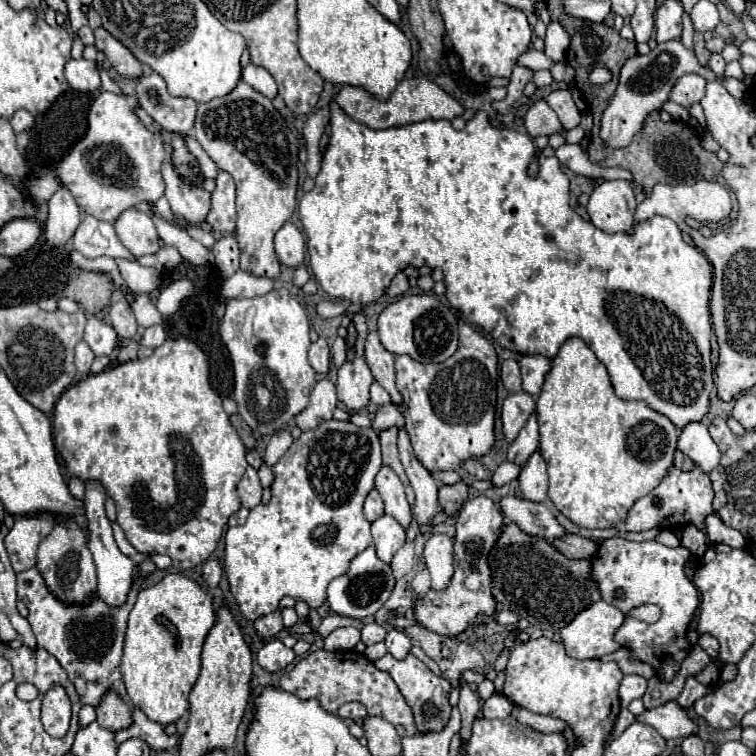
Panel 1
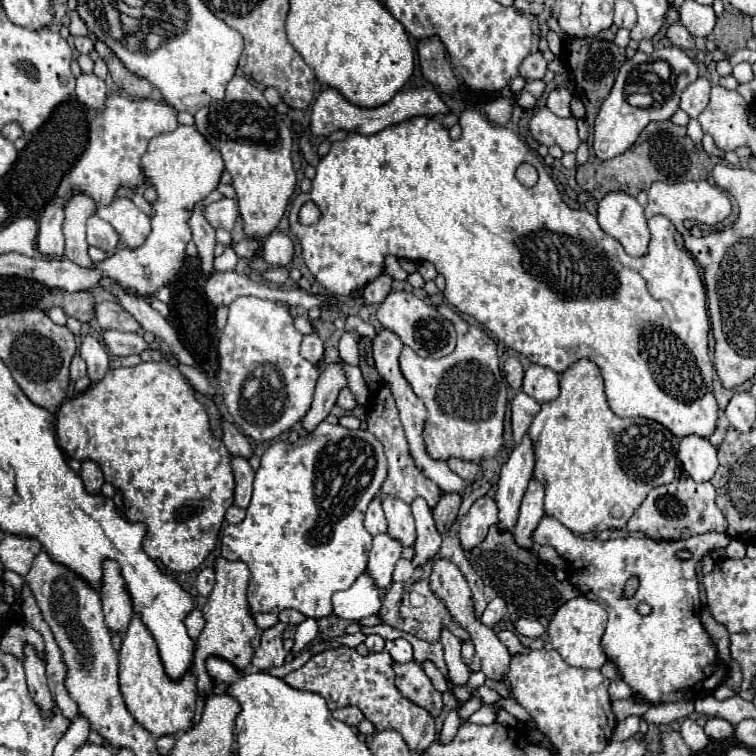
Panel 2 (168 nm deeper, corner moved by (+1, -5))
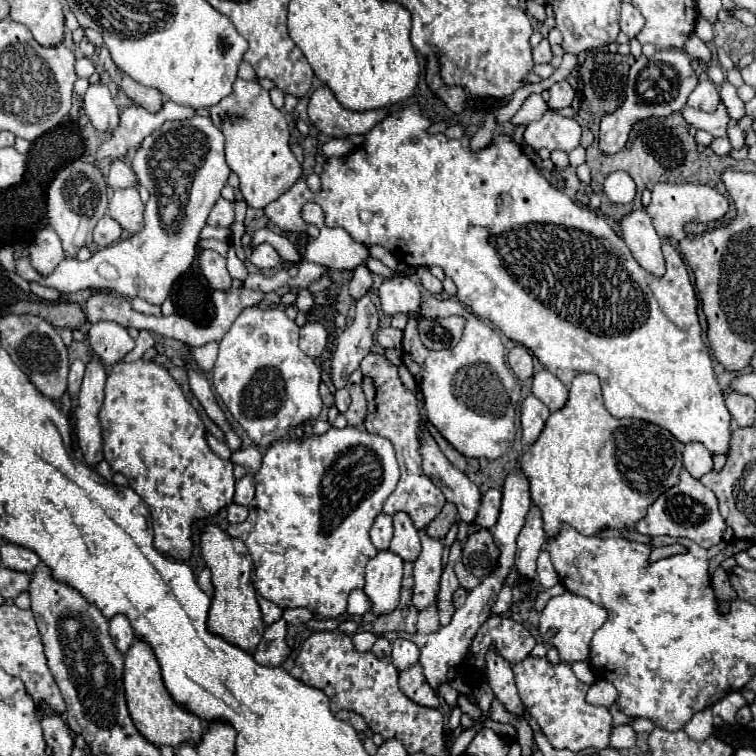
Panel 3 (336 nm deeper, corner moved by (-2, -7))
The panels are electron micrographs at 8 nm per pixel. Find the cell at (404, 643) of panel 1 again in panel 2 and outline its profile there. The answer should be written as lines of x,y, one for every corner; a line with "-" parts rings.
404,638
386,640
386,652
394,658
394,662
412,662
412,646

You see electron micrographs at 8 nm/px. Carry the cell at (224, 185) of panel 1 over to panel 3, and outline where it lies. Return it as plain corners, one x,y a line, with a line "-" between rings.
219,198
207,218
207,224
217,228
229,228
233,224
233,204
229,200

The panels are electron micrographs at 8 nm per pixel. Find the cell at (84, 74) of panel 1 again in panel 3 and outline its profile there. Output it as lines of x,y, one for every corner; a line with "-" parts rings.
89,84
85,96
85,112
99,132
111,132
119,124
119,108
115,106
109,88
103,84

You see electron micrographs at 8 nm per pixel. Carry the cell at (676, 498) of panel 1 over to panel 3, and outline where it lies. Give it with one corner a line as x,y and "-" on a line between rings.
685,468
681,470
679,484
663,492
647,510
647,516
637,522
637,530
647,536
675,536
675,538
689,538
703,548
711,548
719,542
731,542
733,530
725,524
723,516
719,514
719,504
715,494
695,480

